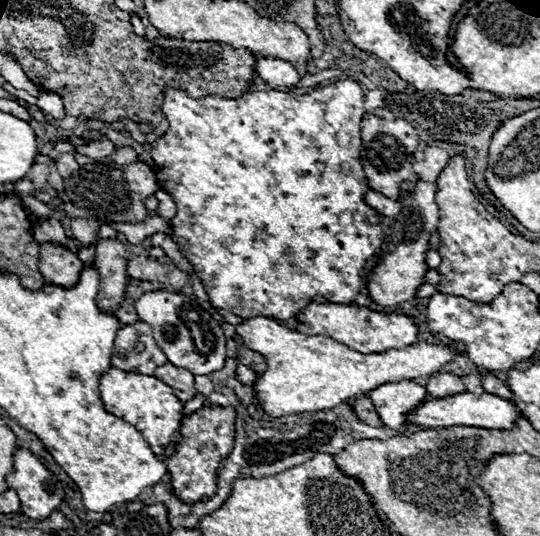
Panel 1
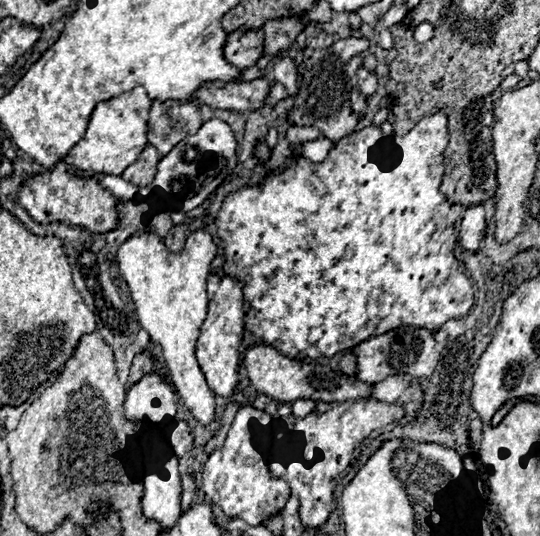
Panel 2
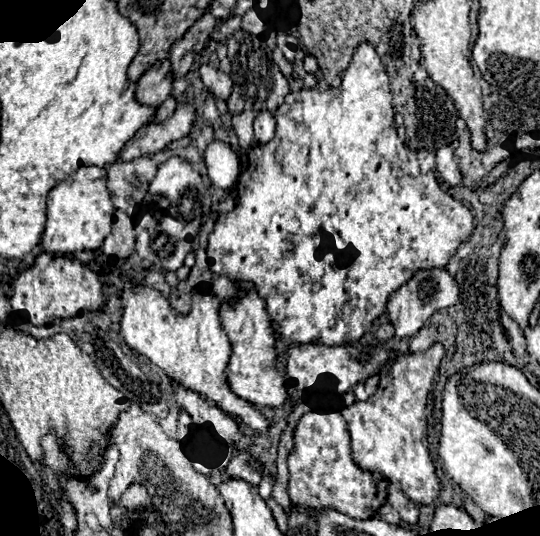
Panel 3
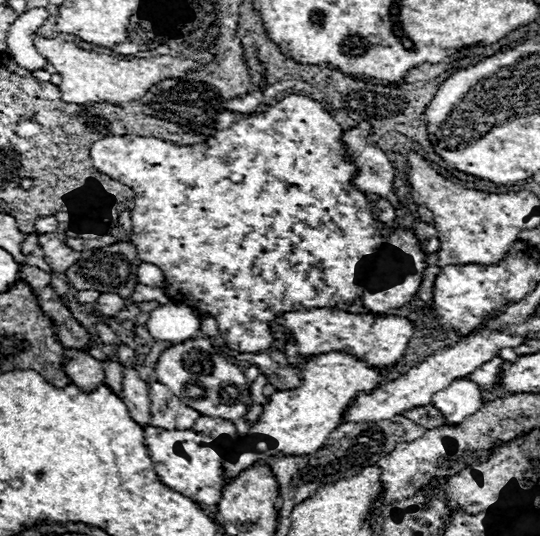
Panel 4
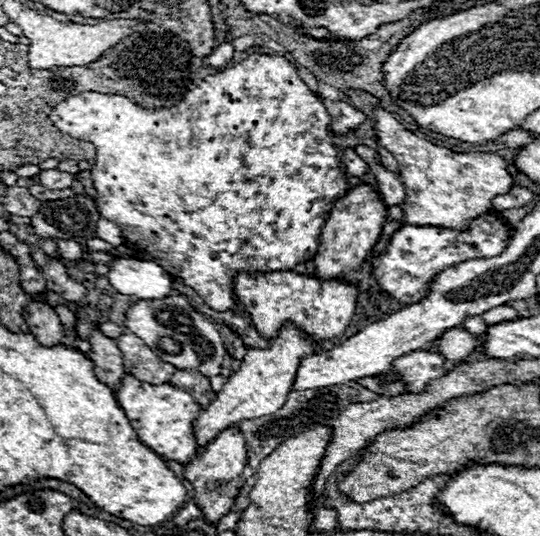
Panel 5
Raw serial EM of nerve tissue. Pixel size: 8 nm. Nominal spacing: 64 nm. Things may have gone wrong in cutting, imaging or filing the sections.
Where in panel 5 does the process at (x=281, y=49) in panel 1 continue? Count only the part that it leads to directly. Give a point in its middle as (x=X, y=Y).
(x=54, y=44)

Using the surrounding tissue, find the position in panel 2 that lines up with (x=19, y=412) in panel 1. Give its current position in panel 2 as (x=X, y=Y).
(x=80, y=20)

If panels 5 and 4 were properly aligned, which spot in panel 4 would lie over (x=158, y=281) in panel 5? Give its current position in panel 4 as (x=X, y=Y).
(x=187, y=324)

